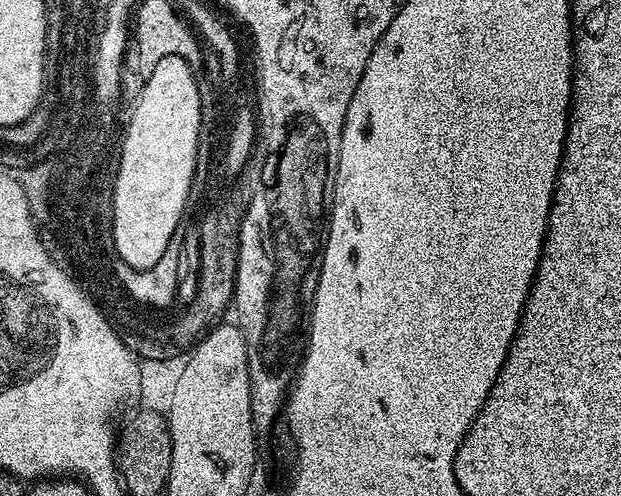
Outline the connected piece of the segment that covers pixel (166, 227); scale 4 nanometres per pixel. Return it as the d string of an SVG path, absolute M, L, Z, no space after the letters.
M175 55L159 61L130 114L133 115L129 118L129 131L123 134L127 142L125 170L121 170L114 200L113 239L121 261L136 270L150 270L167 252L171 236L186 213L189 189L194 180L193 146L200 140L201 104L192 67Z

